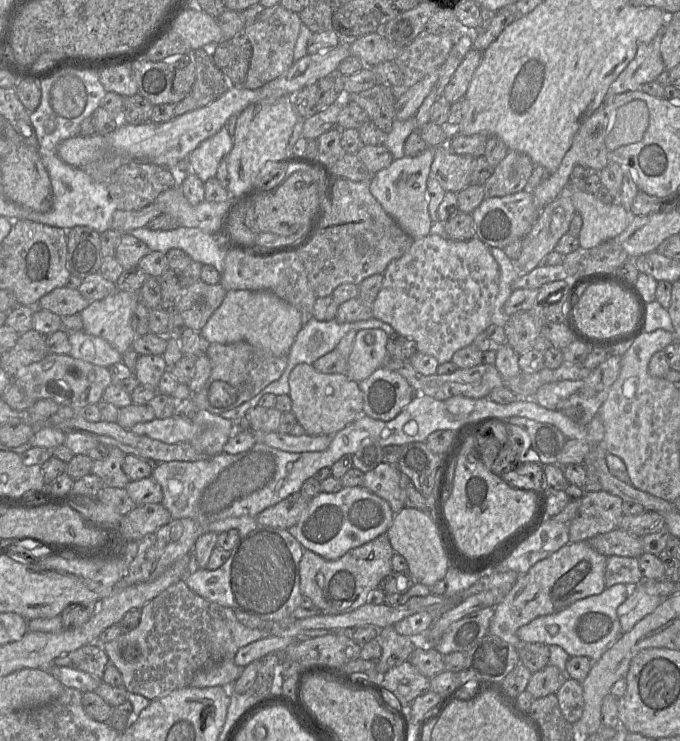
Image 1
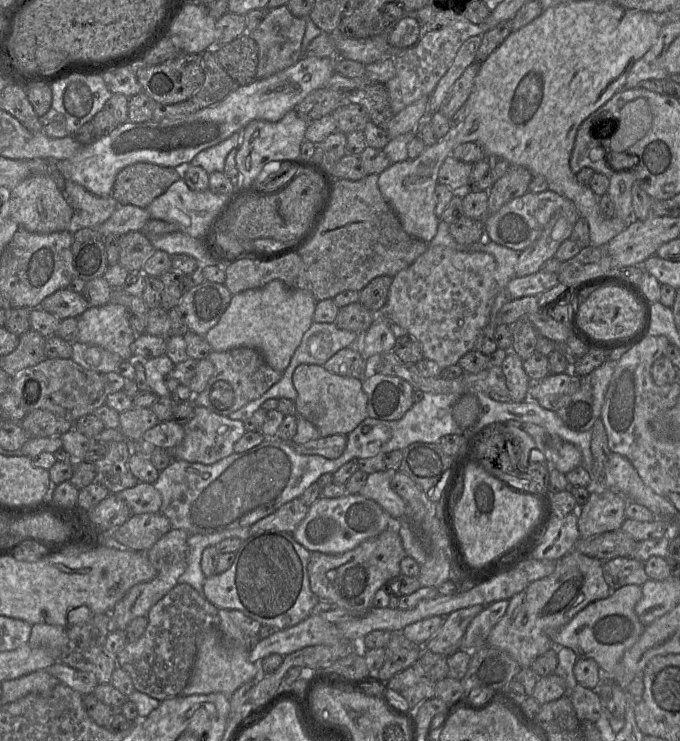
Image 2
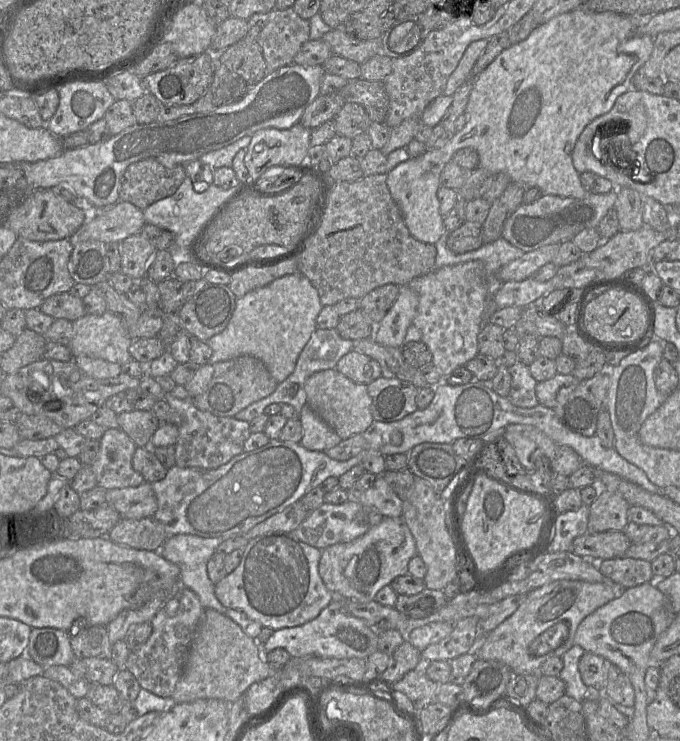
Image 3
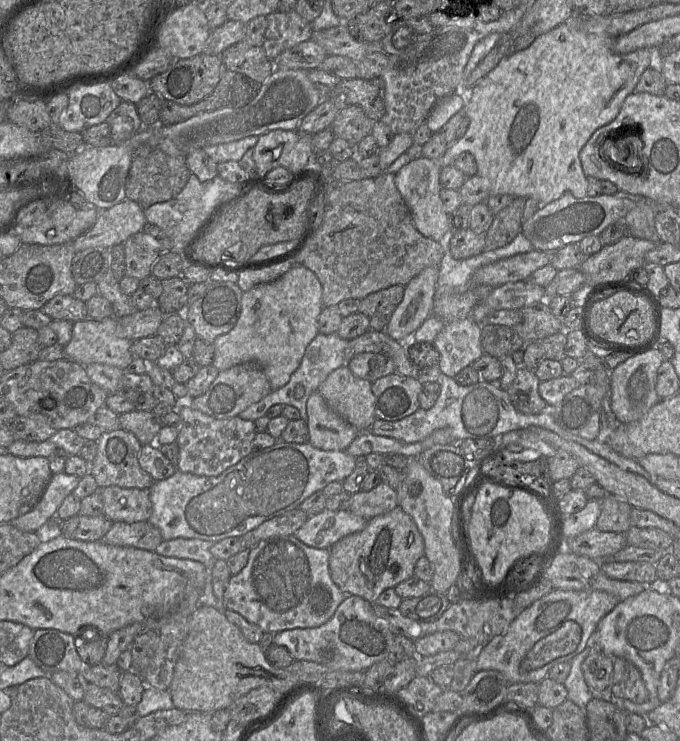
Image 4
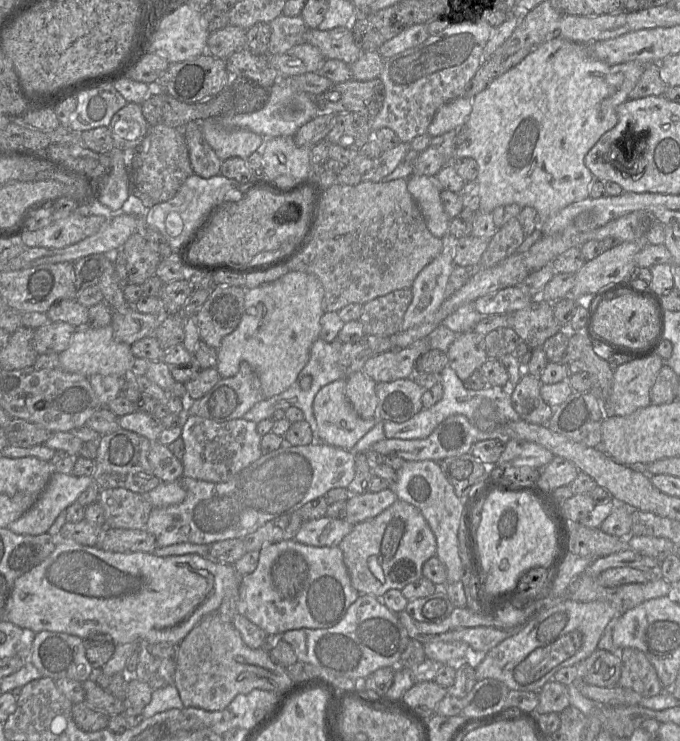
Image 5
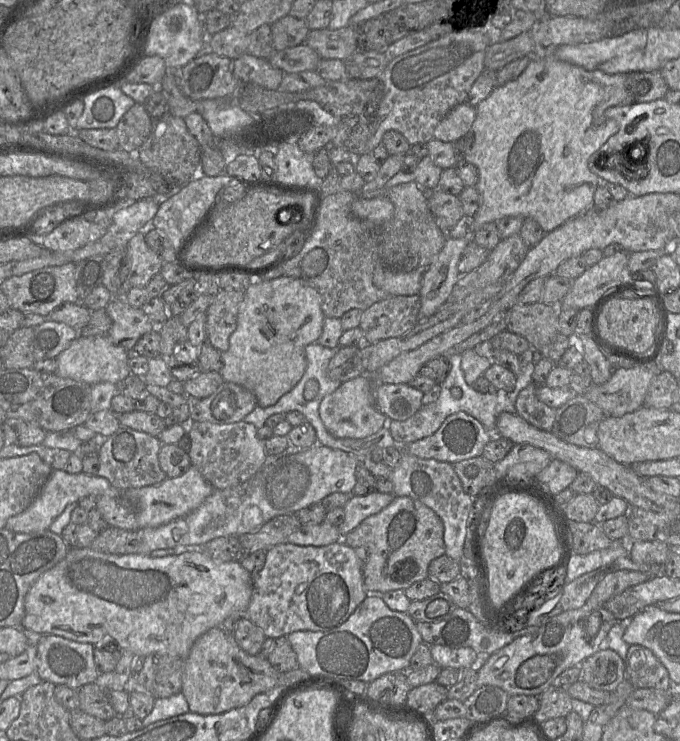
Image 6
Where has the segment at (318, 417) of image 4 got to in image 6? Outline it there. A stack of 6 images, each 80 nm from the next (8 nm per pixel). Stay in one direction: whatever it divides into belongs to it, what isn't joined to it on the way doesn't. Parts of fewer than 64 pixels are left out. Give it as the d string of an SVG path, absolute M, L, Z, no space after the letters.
M363 374L341 383L332 393L326 395L320 403L320 418L327 431L337 438L364 438L379 431L387 419L375 403L375 382Z

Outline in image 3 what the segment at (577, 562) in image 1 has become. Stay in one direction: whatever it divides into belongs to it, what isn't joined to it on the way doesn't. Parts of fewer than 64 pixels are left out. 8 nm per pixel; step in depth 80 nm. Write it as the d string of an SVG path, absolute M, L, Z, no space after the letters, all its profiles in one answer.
M557 580L533 589L522 597L517 610L499 626L482 638L474 652L477 659L500 661L508 665L514 674L538 673L540 666L551 657L562 655L575 645L574 638L581 621L599 607L618 597L613 589L604 583L590 583L581 580Z

